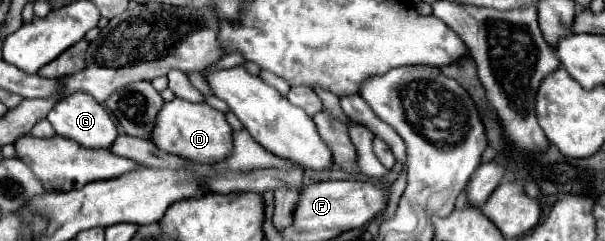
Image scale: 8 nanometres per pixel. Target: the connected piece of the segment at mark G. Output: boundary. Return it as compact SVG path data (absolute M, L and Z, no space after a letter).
M74 92L70 96L60 98L54 104L52 112L48 114L48 122L52 124L58 136L74 140L86 148L110 148L118 134L108 112L94 98L90 98L90 94L84 94L84 92Z

